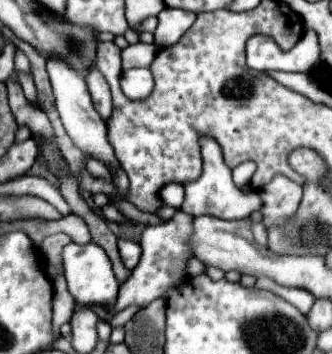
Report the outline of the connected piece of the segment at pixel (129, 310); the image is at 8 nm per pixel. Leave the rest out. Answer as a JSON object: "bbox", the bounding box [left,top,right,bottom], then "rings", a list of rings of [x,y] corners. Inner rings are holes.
{"bbox":[112,305,142,327],"rings":[[[132,305],[132,307],[126,307],[124,311],[120,311],[118,315],[116,315],[116,319],[112,319],[112,327],[120,327],[120,325],[126,325],[138,311],[140,311],[142,307],[136,307],[136,305]]]}

